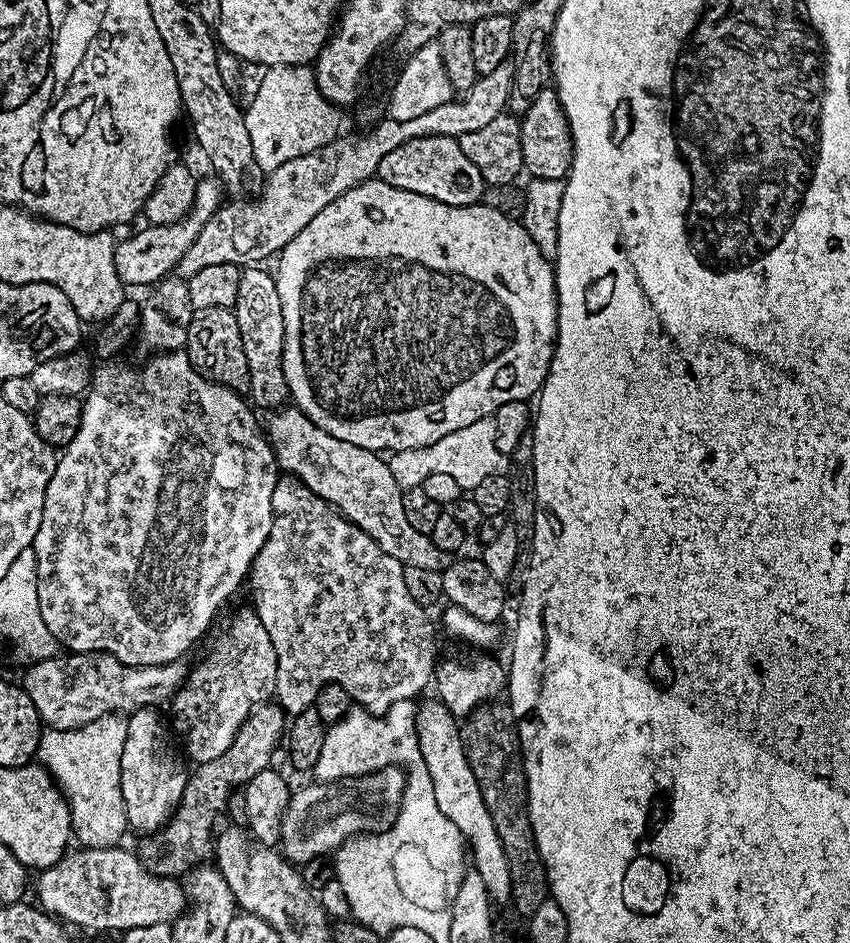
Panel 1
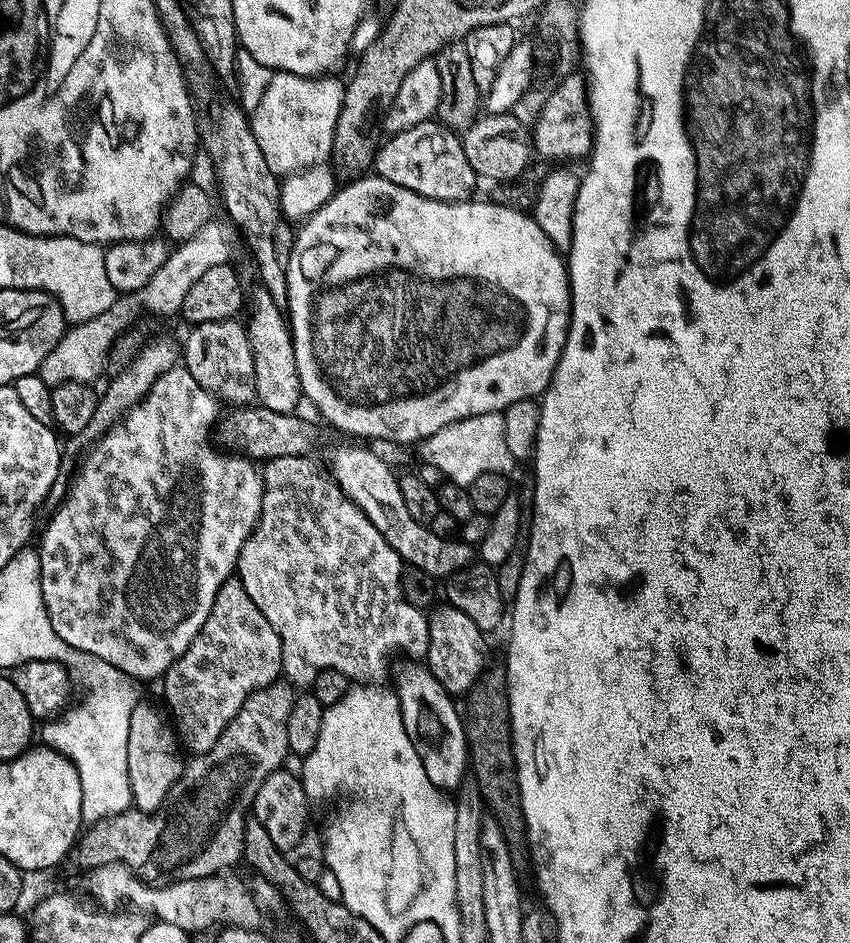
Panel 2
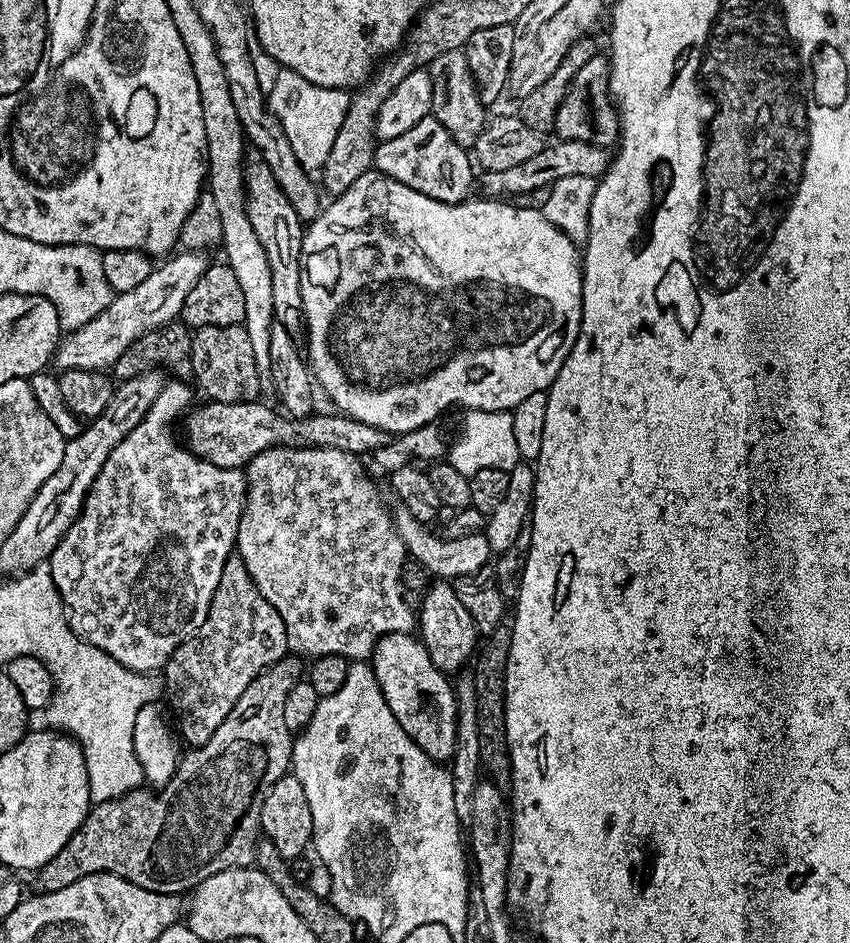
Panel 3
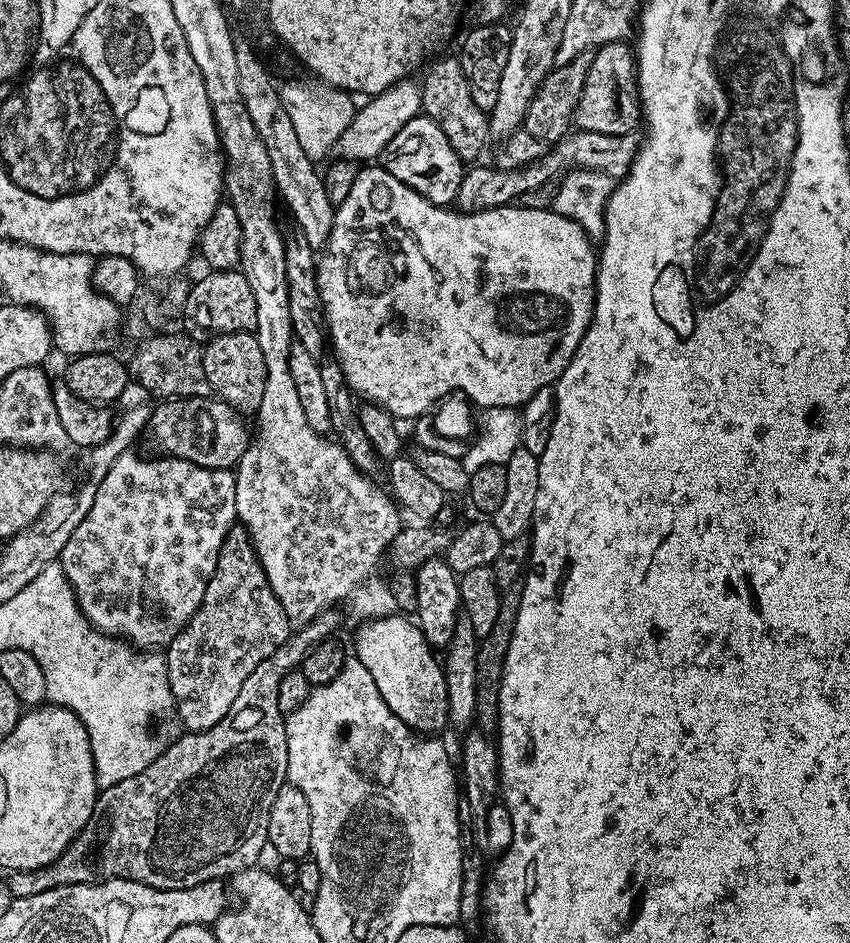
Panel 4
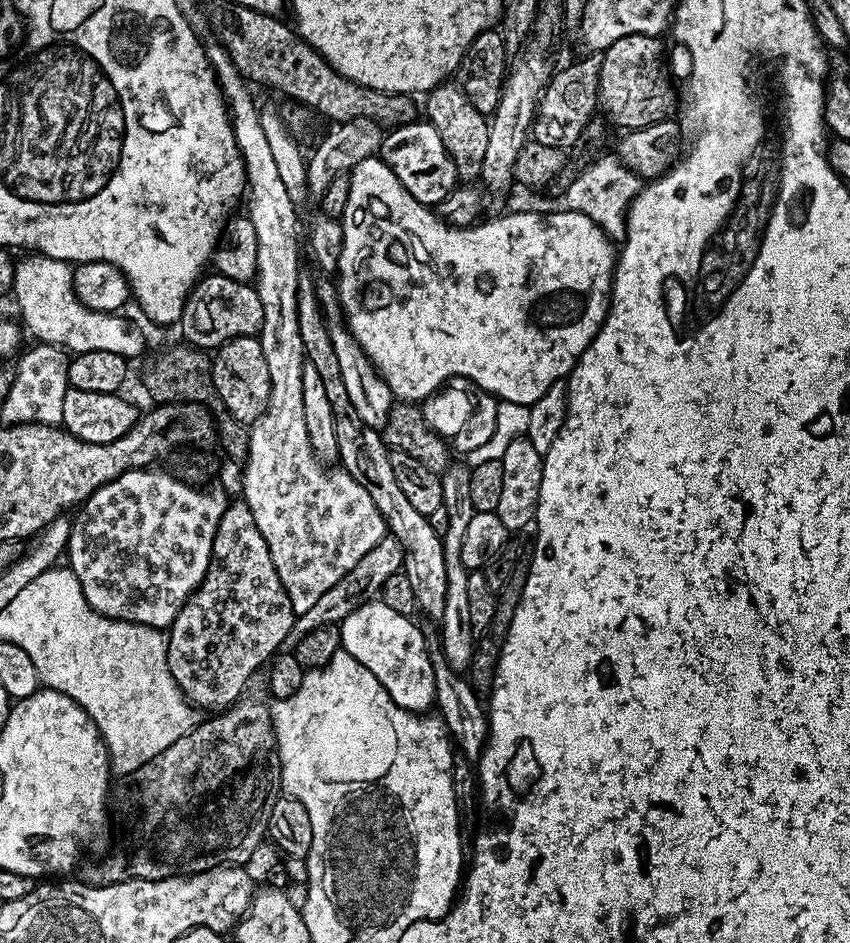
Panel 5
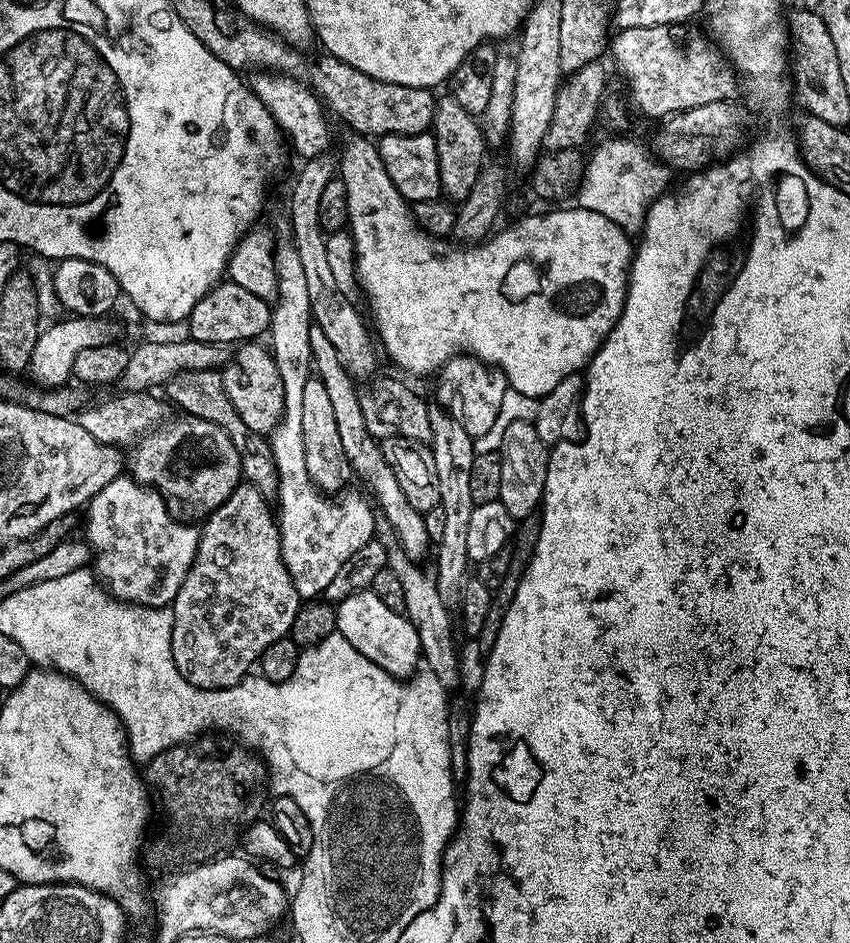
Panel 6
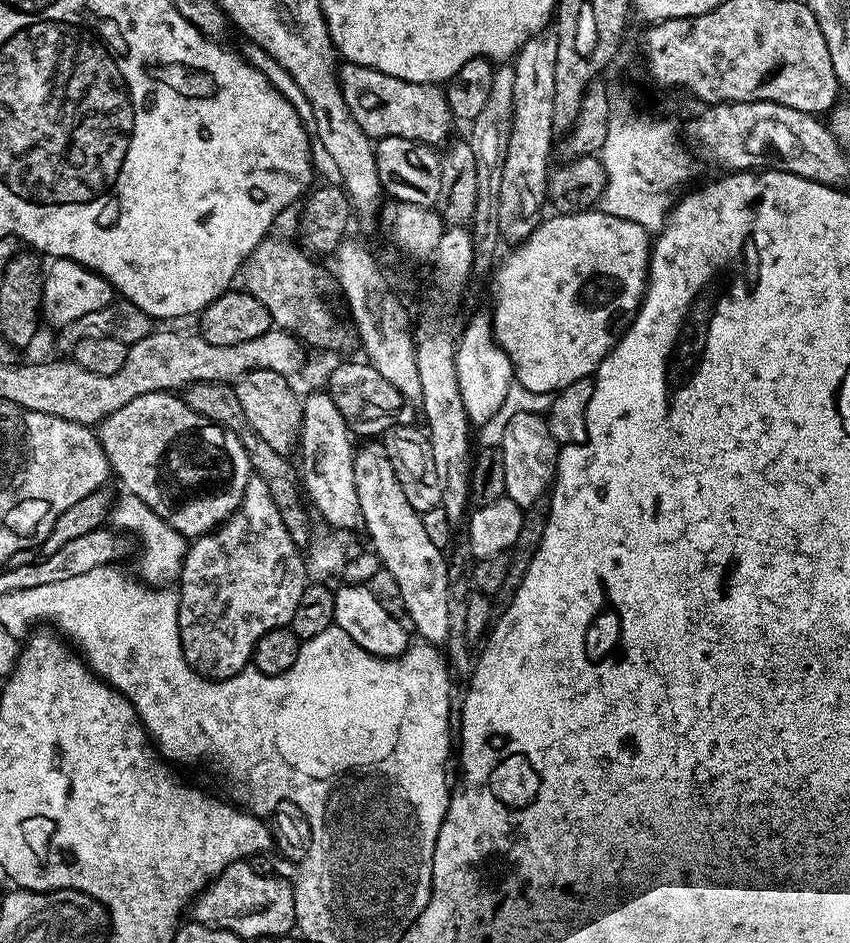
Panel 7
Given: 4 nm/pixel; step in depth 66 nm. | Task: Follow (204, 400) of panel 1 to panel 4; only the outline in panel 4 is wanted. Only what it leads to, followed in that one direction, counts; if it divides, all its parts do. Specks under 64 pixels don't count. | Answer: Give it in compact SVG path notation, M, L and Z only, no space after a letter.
M129 450L121 454L110 466L109 472L101 480L101 484L94 494L94 504L90 507L86 518L70 536L62 550L58 562L68 576L70 586L76 595L76 605L82 614L100 632L107 636L115 636L137 650L160 650L172 643L172 639L179 634L190 622L190 618L198 610L202 598L206 594L206 586L218 566L218 554L222 550L222 542L226 542L226 534L237 523L236 518L236 473L229 469L206 469L191 464L190 461L179 460L178 457L160 454L157 460L147 460L139 456L136 450Z

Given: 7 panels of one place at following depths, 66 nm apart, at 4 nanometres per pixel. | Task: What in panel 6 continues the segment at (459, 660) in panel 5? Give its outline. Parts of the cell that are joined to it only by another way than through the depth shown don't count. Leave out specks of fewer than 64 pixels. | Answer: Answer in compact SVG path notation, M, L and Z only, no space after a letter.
M438 406L429 407L432 439L430 447L434 454L434 462L438 473L440 506L445 511L445 530L436 548L436 589L442 598L444 607L452 610L459 607L464 592L465 582L469 579L470 561L467 549L467 531L470 530L470 517L475 504L470 496L470 473L473 466L474 440L465 433L459 417L448 415L445 409Z

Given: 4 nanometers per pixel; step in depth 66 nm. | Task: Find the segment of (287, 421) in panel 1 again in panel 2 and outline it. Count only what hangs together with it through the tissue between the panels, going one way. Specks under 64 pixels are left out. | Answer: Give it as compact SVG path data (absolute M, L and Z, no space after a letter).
M344 442L344 443L348 443L348 444L344 444L341 446L341 448L336 448L332 452L332 472L330 471L331 479L335 480L337 486L339 486L340 489L342 489L342 491L345 494L347 494L347 496L350 497L357 504L357 506L360 507L360 509L362 510L362 514L366 514L366 518L370 518L370 522L374 522L374 526L378 530L378 534L382 534L382 538L386 538L386 542L389 544L390 547L392 547L392 549L395 550L395 552L397 552L397 554L400 556L401 561L403 561L405 565L412 565L414 567L418 567L419 570L424 570L427 574L430 574L435 578L447 578L449 576L454 575L455 572L465 571L465 569L467 569L469 565L471 565L468 563L471 562L472 556L474 560L473 545L468 544L461 538L448 539L446 537L439 537L431 532L429 525L419 524L418 522L414 522L414 518L410 518L410 510L406 510L406 502L402 502L402 490L400 489L400 482L397 473L395 474L392 473L392 470L394 470L393 465L389 463L388 460L387 462L384 461L383 458L380 457L378 453L371 452L371 450L368 449L371 447L360 446L364 448L358 448L356 445L354 445L357 443L354 442Z

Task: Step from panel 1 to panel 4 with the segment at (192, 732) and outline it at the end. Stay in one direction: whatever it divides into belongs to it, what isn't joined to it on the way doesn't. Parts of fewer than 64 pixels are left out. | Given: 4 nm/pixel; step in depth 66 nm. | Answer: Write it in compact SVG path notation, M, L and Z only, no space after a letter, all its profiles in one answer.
M234 526L226 534L226 542L222 542L222 550L218 554L218 566L206 586L206 594L198 606L198 610L190 618L187 626L167 645L168 681L172 687L175 715L180 715L183 726L189 732L205 732L214 726L234 706L234 698L242 690L242 682L254 674L254 666L262 662L262 658L270 658L282 642L290 635L290 625L286 610L278 602L274 590L270 590L270 582L262 570L260 560L248 532L243 526Z

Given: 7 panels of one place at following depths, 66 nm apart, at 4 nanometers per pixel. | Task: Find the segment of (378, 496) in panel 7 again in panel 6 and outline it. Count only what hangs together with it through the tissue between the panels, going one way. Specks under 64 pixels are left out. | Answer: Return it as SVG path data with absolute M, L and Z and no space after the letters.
M400 550L391 553L390 567L402 582L406 615L414 626L414 630L418 630L420 651L427 671L434 673L445 690L452 690L452 687L460 680L460 662L456 658L456 644L452 641L452 620L448 617L451 615L449 609L444 607L442 598L439 597L435 579L428 577L427 580L423 570L420 569L421 565L409 560Z

